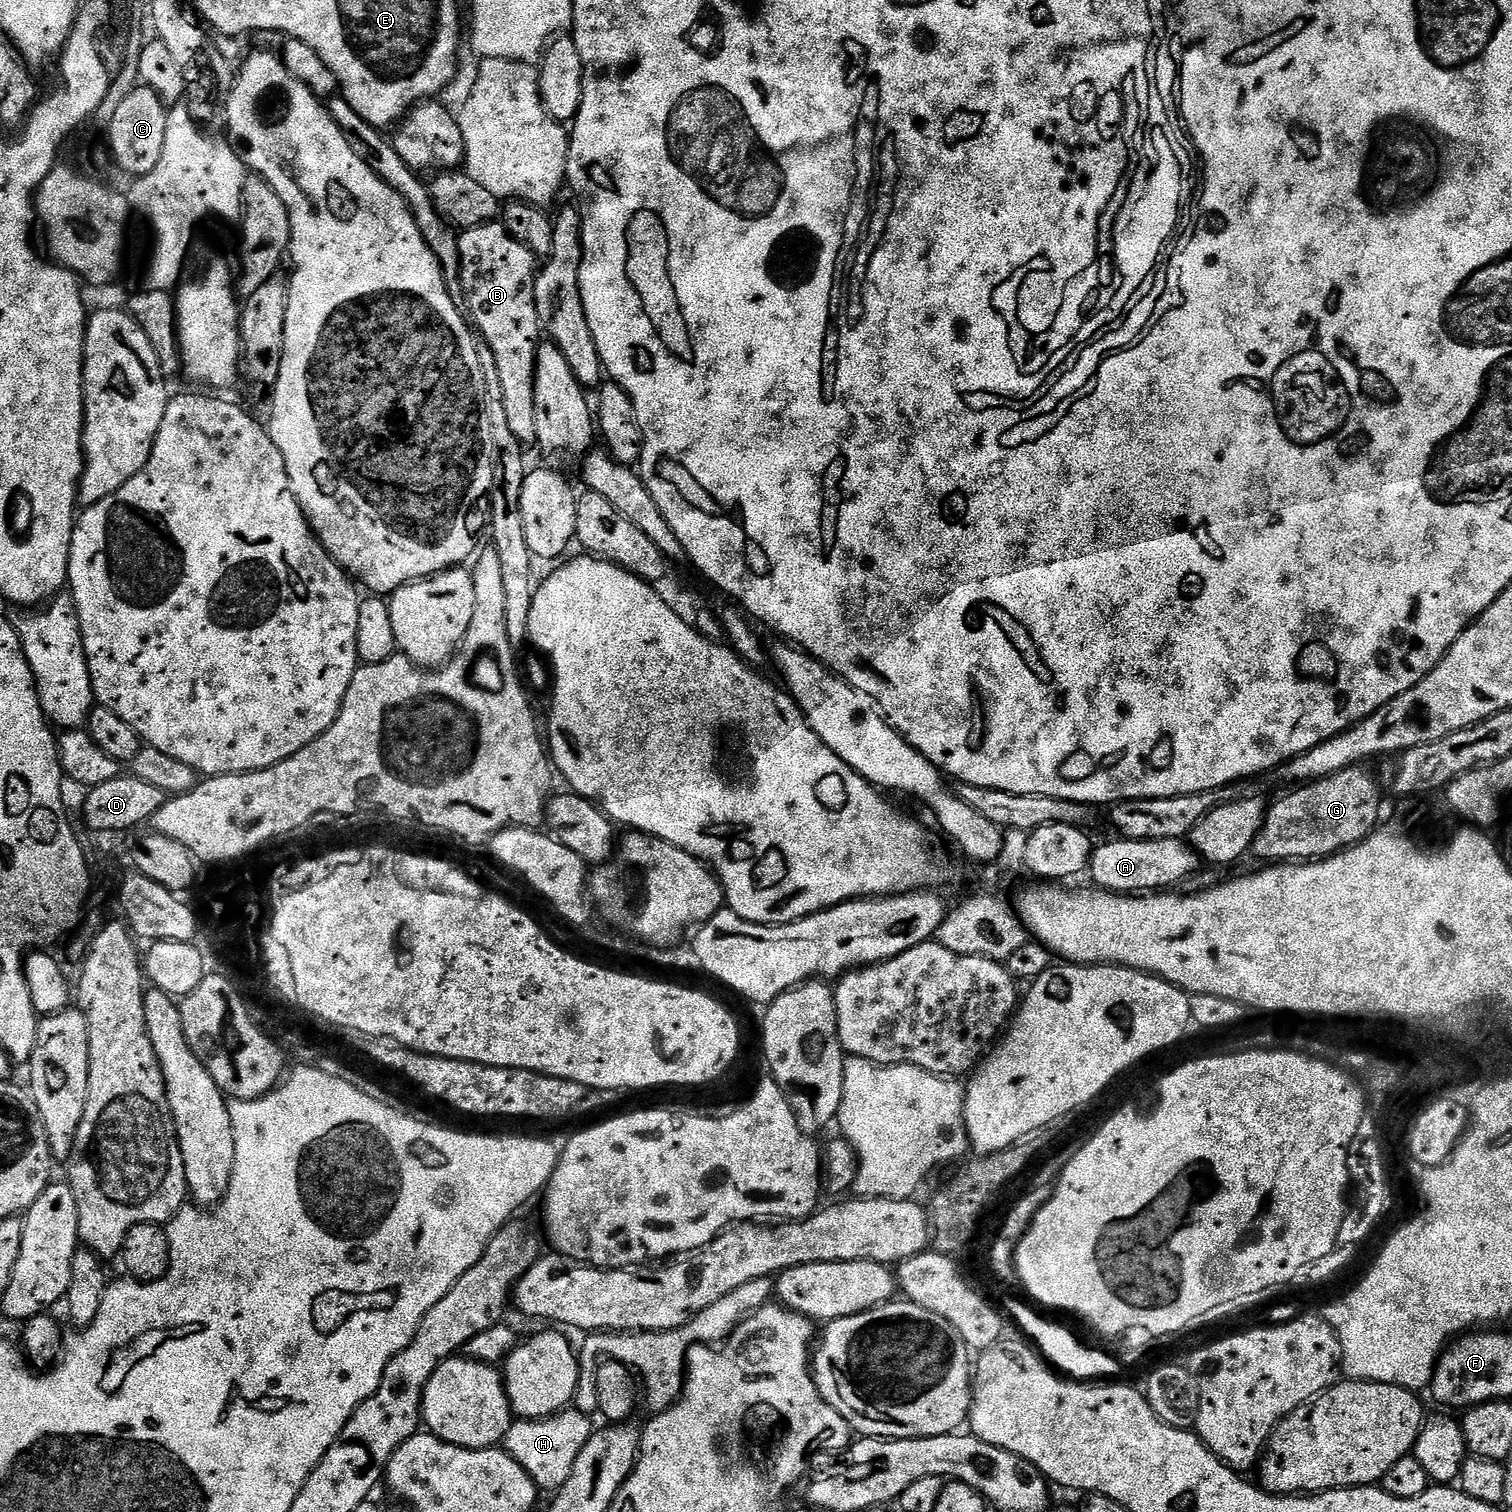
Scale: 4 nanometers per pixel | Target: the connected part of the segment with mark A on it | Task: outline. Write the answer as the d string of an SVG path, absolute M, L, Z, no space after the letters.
M1115 838L1095 849L1090 865L1091 883L1106 892L1121 894L1152 894L1157 890L1172 890L1183 885L1189 876L1201 871L1199 853L1187 839L1126 840Z

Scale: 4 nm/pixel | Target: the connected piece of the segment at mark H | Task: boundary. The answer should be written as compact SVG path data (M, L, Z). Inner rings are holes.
M569 1406L562 1412L555 1412L543 1420L513 1419L510 1430L502 1441L504 1451L530 1474L541 1493L555 1494L560 1487L570 1478L570 1470L574 1470L574 1462L578 1454L582 1454L582 1446L592 1436L594 1424L591 1424L580 1412L575 1412L575 1407Z

